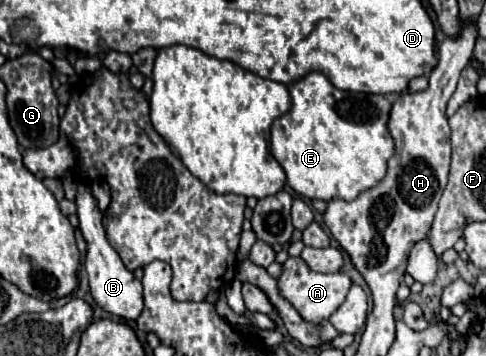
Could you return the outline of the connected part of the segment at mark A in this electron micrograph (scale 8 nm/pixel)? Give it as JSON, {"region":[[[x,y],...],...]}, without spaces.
{"region":[[[289,257],[281,265],[281,275],[277,277],[277,289],[281,297],[285,297],[305,321],[315,323],[315,325],[319,325],[321,321],[327,321],[339,309],[339,305],[347,297],[349,287],[351,287],[351,279],[345,273],[311,271],[309,265],[301,257]]]}

